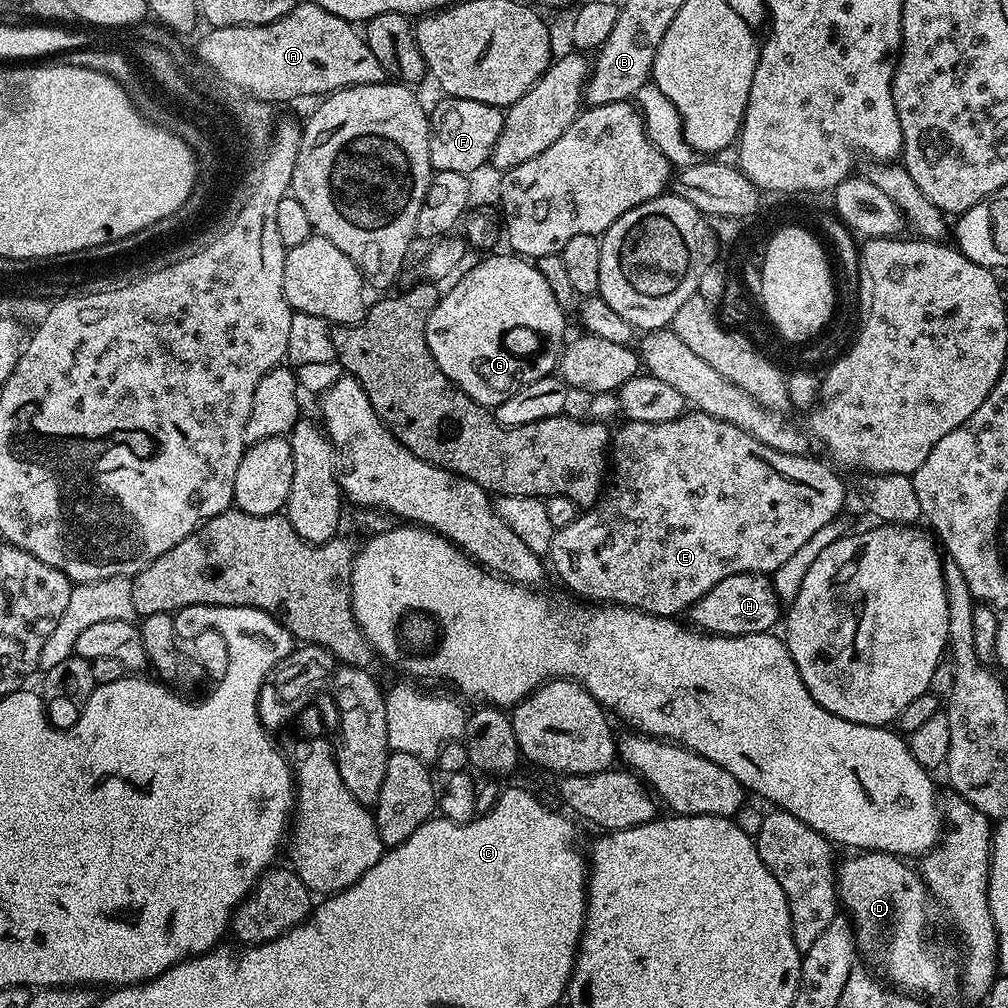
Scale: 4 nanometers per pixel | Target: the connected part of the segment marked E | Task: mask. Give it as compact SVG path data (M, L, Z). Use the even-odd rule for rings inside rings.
M688 410L688 411L685 411L685 413L684 413L684 415L682 415L682 416L679 416L679 417L678 417L678 418L674 418L674 419L673 419L673 420L671 420L671 421L670 421L670 422L654 422L654 423L653 423L653 424L651 424L651 423L650 423L650 422L638 422L638 421L637 421L637 420L628 420L628 421L627 421L627 422L624 422L624 425L622 425L622 426L621 426L621 428L620 428L620 429L618 429L618 430L617 430L617 432L616 432L616 429L615 429L615 432L614 432L614 435L613 435L613 436L612 436L612 437L611 437L611 440L610 440L610 479L609 479L609 480L608 480L608 481L607 481L607 484L606 484L606 487L605 487L605 489L604 489L604 491L603 491L603 493L602 493L602 495L601 495L601 497L600 497L600 499L599 499L599 500L597 500L597 501L596 501L596 503L595 503L595 504L593 504L593 505L592 505L592 507L591 507L591 508L589 508L589 509L587 509L587 511L585 511L585 512L584 512L584 513L583 513L583 514L581 514L581 515L580 515L580 516L579 516L579 517L578 517L578 518L577 518L577 519L576 519L576 520L575 520L575 521L574 521L574 522L570 522L570 526L562 526L562 527L561 527L561 528L557 528L557 529L555 529L555 531L553 531L553 534L552 534L552 541L551 541L551 542L550 542L550 550L549 550L549 551L548 551L548 552L547 552L547 554L546 554L546 556L547 556L547 559L548 559L548 560L549 560L549 561L550 561L550 564L551 564L551 560L550 560L550 559L552 559L552 564L553 564L553 566L554 566L554 567L556 567L556 572L557 572L557 574L558 574L558 575L560 575L560 580L561 580L561 582L562 582L562 583L564 583L564 584L565 584L565 586L566 586L566 587L568 587L568 588L569 588L569 590L570 590L570 591L572 591L572 592L577 592L577 594L578 594L578 595L580 595L580 596L585 596L585 598L586 598L586 599L588 599L588 600L585 600L585 601L588 601L588 602L599 602L599 603L600 603L600 604L601 604L601 605L604 605L604 606L607 606L607 605L609 605L609 604L622 604L622 605L624 605L624 607L626 607L626 608L636 608L636 609L637 609L637 610L638 610L638 611L639 611L639 612L649 612L649 614L651 614L651 615L652 615L652 616L670 616L670 617L673 617L673 618L676 618L676 617L679 617L679 616L680 616L680 615L681 615L681 614L680 614L680 613L679 613L679 612L680 612L680 611L682 611L682 610L683 610L683 608L684 608L684 611L685 611L685 610L688 610L688 609L691 609L691 607L692 607L692 605L694 605L694 604L696 604L696 603L698 603L698 602L699 602L699 601L700 601L700 600L701 600L701 599L702 599L702 597L704 597L704 596L705 596L705 594L707 594L707 592L709 592L709 591L710 591L710 590L714 590L714 586L718 586L718 582L722 582L722 578L730 578L730 577L731 577L731 576L733 576L733 575L734 575L734 574L742 574L742 573L743 573L743 572L759 572L759 573L761 573L761 574L771 574L771 573L773 573L773 572L776 572L776 571L777 571L777 570L778 570L778 566L782 566L782 562L786 562L786 558L790 558L790 554L794 554L794 553L796 553L796 552L797 552L797 550L799 550L799 548L800 548L800 547L802 547L802 545L804 545L804 543L805 543L805 542L806 542L806 541L808 541L808 539L809 539L809 538L810 538L810 537L812 537L812 535L814 535L814 533L816 533L816 532L817 532L817 531L818 531L818 530L822 530L822 526L826 526L826 525L827 525L827 524L831 524L831 523L833 523L833 521L835 521L835 520L836 520L836 519L837 519L837 517L839 517L839 516L836 516L836 515L838 515L838 514L839 514L839 512L840 512L840 511L842 511L842 510L843 510L843 508L844 508L844 484L843 484L843 482L842 482L842 481L840 481L840 476L839 476L839 474L840 474L840 475L841 475L841 473L840 473L840 472L839 472L839 471L837 471L837 469L836 469L836 468L835 468L835 467L832 467L832 466L829 466L829 465L828 465L828 464L827 464L827 463L825 463L825 461L824 461L824 460L823 460L823 459L821 459L821 460L822 460L822 461L820 461L820 460L815 460L815 458L814 458L814 457L812 457L812 456L808 456L808 455L809 455L809 454L797 454L797 453L794 453L794 452L779 452L779 451L778 451L778 450L774 450L774 449L773 449L773 448L771 448L771 447L770 447L770 446L766 446L766 442L758 442L758 438L754 438L754 437L753 437L753 436L751 436L751 434L749 434L749 433L748 433L748 432L747 432L747 431L746 431L746 430L742 430L742 429L741 429L741 428L739 428L739 427L738 427L738 426L734 426L734 425L733 425L733 424L731 424L731 423L730 423L730 422L726 422L726 421L725 421L725 420L723 420L723 419L722 419L722 418L714 418L714 417L713 417L713 416L711 416L711 415L710 415L710 414L706 414L706 413L705 413L705 412L698 412L698 411L695 411L695 410Z

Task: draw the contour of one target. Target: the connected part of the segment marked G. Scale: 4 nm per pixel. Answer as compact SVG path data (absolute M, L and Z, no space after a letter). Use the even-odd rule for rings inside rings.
M496 254L485 255L488 256L485 260L478 261L449 292L445 291L441 295L440 301L434 306L434 310L426 322L426 330L424 331L426 342L430 346L430 354L434 354L434 362L438 362L442 374L446 374L446 378L453 380L471 400L484 405L489 410L495 409L496 405L504 401L510 394L522 390L522 386L530 386L530 382L534 382L538 378L553 375L558 368L558 353L566 340L566 335L564 336L564 308L560 305L560 300L556 297L551 282L532 265L535 263L531 259L515 254L507 254L508 256L492 255Z

